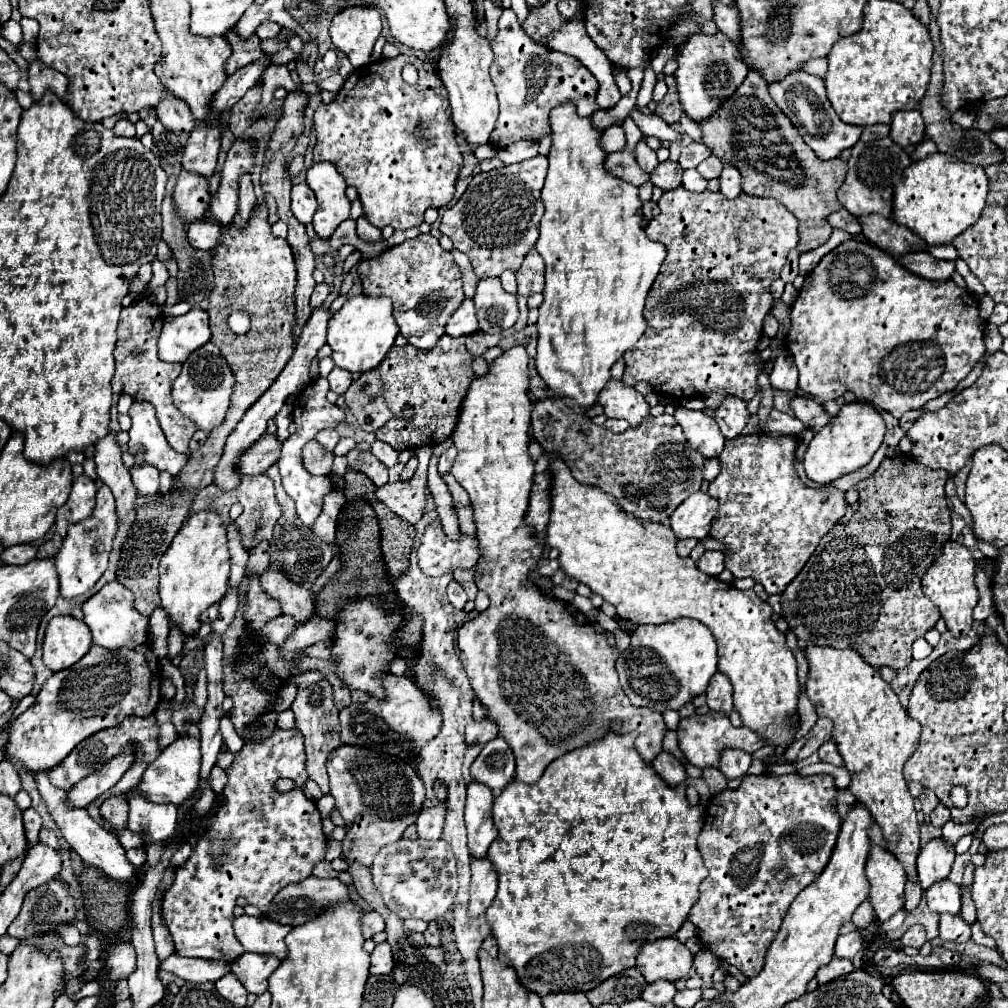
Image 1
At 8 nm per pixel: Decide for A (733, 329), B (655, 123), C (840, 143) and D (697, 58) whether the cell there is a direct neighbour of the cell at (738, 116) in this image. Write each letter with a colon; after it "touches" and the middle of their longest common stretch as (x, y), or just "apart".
A: touches (784, 205)
B: apart
C: touches (796, 128)
D: touches (726, 99)

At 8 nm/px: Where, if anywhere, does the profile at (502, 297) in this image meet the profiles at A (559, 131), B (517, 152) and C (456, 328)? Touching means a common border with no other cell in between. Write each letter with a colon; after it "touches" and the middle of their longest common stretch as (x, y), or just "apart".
A: apart
B: apart
C: touches (476, 313)

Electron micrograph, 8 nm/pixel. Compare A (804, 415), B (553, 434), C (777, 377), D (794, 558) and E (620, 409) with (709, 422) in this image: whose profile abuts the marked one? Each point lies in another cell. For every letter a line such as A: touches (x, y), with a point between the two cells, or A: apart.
A: apart
B: touches (686, 438)
C: apart
D: touches (723, 448)
E: apart

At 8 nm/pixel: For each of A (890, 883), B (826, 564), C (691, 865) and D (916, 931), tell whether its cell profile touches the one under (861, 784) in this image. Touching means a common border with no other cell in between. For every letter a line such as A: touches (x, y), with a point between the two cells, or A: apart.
A: touches (898, 861)
B: touches (845, 648)
C: apart
D: apart

